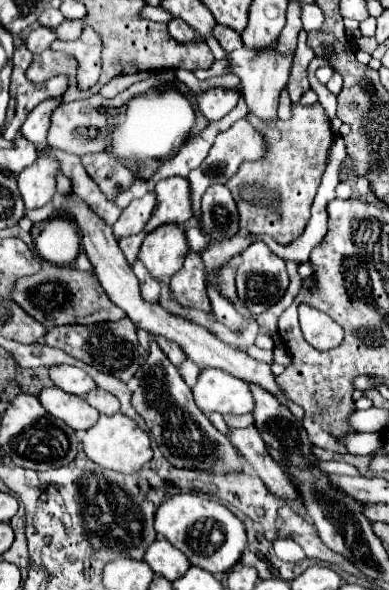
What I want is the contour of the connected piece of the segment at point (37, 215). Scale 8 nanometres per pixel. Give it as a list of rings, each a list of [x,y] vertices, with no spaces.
[[[50,201],[46,207],[40,207],[40,209],[34,209],[34,211],[26,211],[24,215],[26,215],[32,223],[38,223],[38,221],[46,221],[52,211],[54,211],[54,207],[52,207],[52,201]]]

